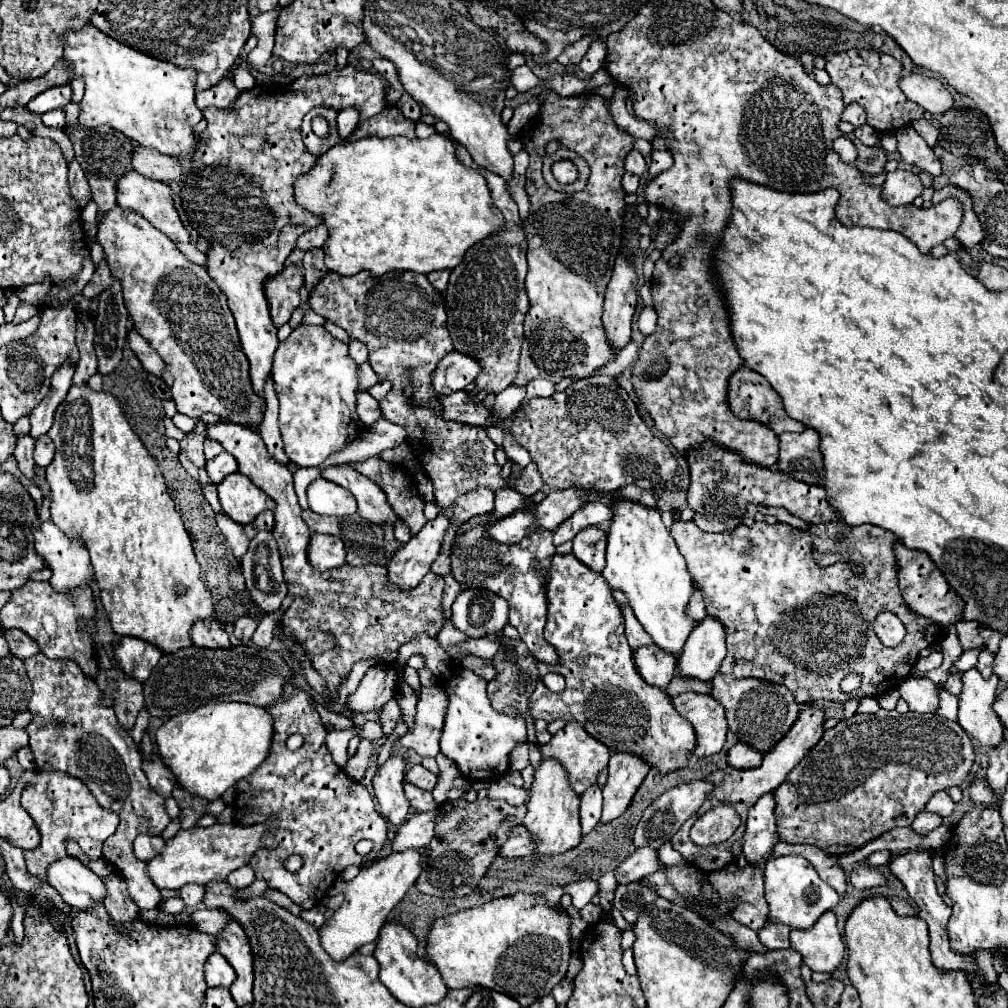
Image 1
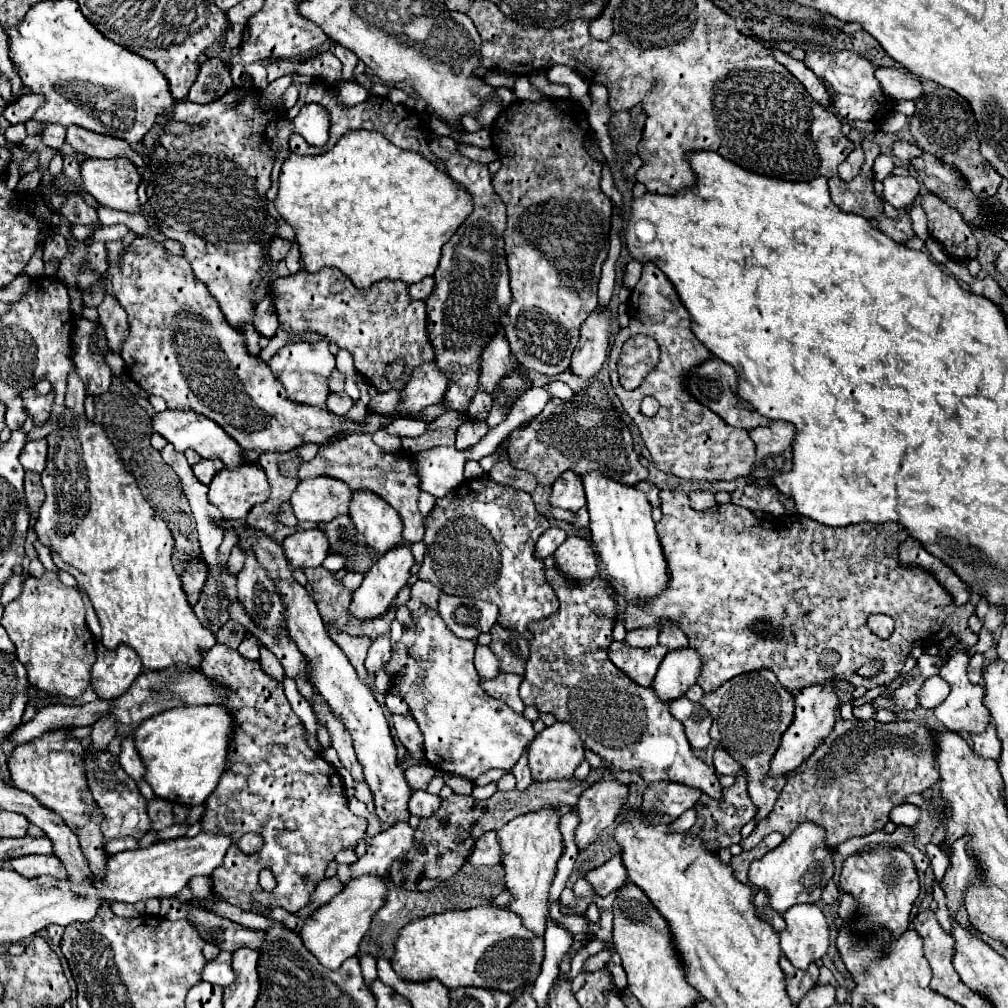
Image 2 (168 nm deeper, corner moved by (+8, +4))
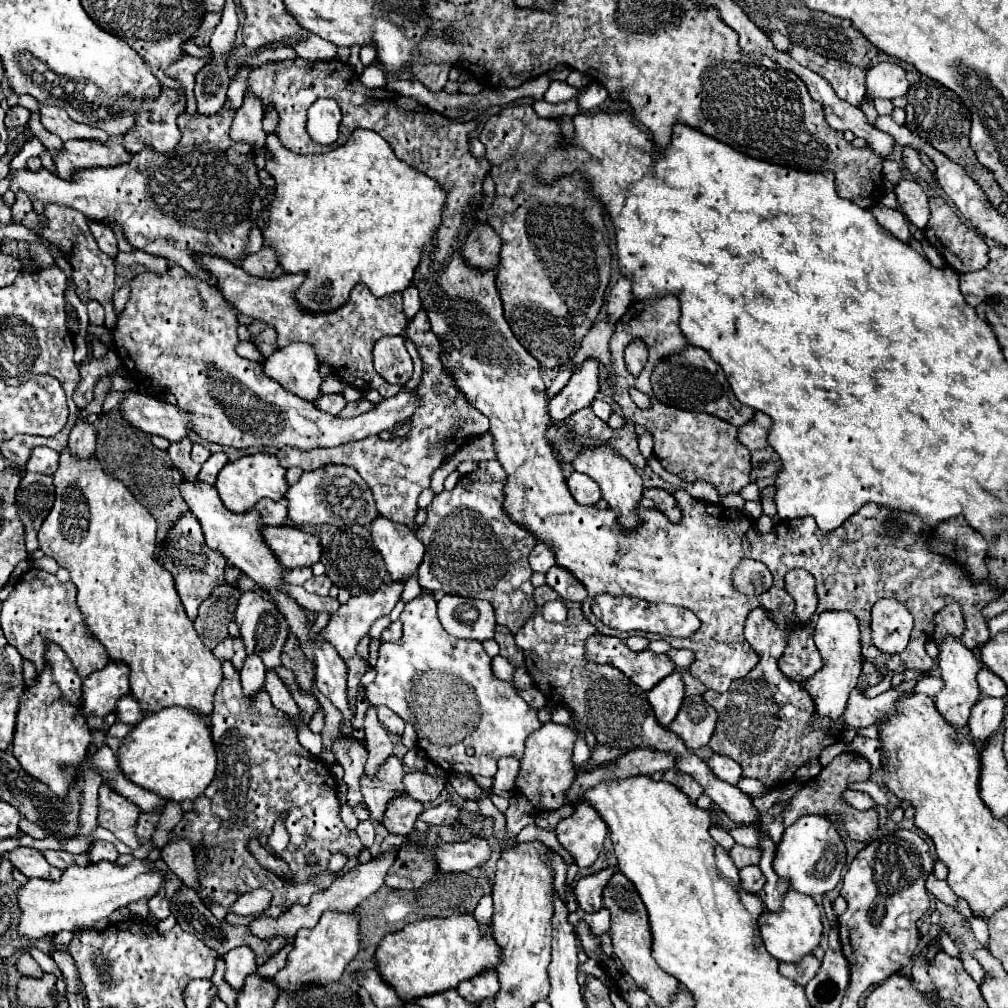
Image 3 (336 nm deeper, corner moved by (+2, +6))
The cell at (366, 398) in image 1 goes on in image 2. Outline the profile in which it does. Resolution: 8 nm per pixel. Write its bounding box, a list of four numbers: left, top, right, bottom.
[328,393,354,415]

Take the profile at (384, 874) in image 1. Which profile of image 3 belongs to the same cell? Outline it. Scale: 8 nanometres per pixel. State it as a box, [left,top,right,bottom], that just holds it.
[272,911,360,993]

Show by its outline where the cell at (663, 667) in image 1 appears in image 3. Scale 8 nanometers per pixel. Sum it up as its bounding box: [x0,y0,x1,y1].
[584,635,676,691]

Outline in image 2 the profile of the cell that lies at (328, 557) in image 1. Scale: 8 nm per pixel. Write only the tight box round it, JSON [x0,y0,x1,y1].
[284,529,330,567]

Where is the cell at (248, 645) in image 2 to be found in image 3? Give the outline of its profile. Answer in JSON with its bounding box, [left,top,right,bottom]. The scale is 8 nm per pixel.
[240,655,266,699]

